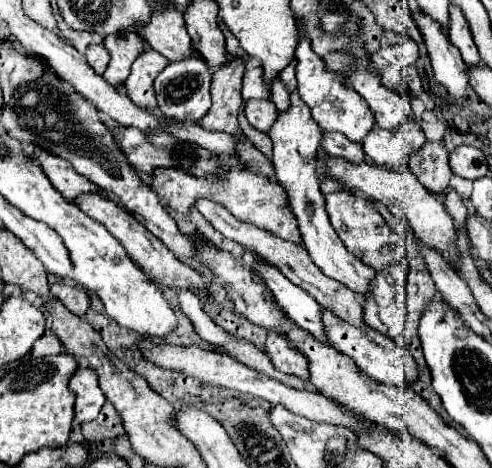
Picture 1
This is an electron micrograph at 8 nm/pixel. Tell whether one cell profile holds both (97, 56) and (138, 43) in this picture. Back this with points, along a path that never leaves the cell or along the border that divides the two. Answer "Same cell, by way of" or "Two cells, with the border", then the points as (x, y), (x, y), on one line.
Two cells, with the border (101, 39), (103, 45), (105, 46), (105, 49), (108, 50), (110, 55), (110, 63), (105, 73), (103, 73), (103, 76)

